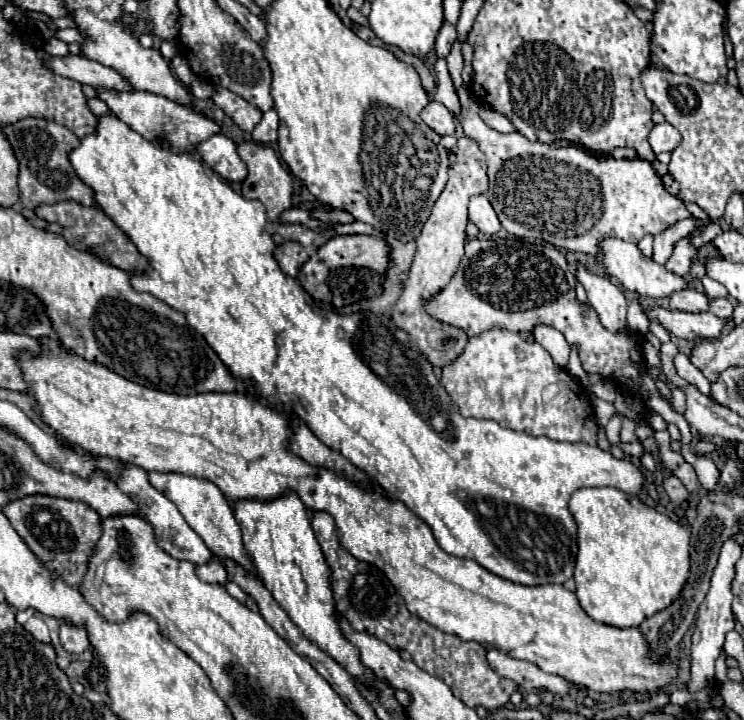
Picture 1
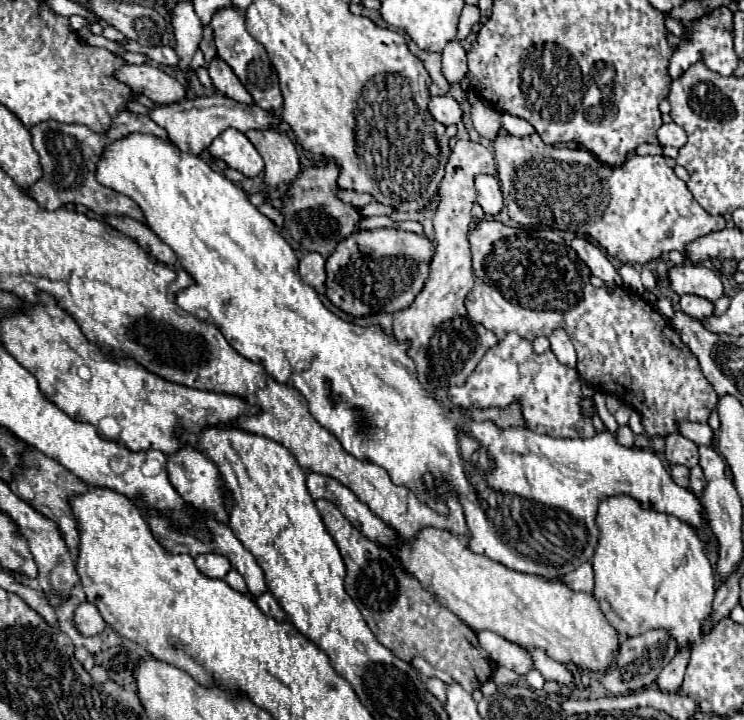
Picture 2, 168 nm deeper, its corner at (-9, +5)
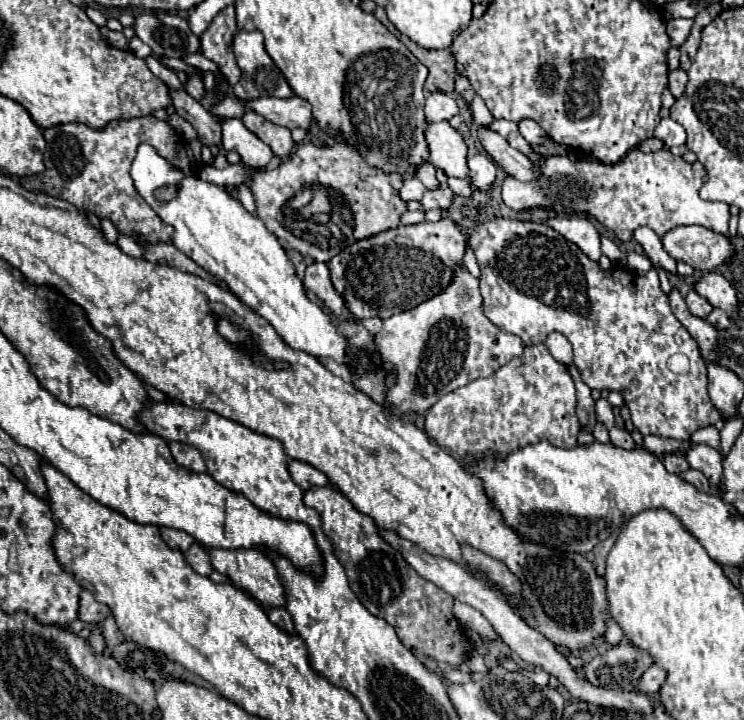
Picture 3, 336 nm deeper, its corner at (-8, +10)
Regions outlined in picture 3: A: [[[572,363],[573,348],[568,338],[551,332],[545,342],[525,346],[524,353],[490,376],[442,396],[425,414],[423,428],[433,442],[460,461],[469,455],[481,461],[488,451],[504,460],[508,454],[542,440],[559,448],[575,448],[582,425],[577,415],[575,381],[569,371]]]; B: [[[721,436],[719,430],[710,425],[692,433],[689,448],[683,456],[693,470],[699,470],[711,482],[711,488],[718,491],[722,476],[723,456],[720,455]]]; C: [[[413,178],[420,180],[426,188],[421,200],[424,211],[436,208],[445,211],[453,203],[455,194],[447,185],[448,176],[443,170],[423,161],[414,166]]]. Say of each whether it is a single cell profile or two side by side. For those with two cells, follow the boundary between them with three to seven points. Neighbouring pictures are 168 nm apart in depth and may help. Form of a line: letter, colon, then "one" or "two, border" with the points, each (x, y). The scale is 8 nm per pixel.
A: two, border (543, 342), (555, 359), (568, 366)
B: two, border (690, 441), (706, 443), (718, 449)
C: two, border (437, 169), (436, 176), (439, 186), (435, 190), (426, 191)

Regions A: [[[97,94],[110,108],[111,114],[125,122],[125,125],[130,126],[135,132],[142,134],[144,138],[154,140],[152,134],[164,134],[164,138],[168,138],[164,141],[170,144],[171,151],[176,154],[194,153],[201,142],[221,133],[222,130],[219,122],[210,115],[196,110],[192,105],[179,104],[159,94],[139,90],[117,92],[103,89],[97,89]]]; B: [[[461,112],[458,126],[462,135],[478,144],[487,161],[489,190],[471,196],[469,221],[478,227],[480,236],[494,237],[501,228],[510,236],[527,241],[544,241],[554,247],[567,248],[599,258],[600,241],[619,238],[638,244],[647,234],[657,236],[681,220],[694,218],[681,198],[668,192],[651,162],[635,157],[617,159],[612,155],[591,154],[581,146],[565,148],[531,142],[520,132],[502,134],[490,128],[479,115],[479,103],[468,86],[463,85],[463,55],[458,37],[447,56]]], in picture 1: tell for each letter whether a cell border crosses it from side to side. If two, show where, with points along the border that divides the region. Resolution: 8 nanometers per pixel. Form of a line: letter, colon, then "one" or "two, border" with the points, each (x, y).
A: one
B: two, border (487, 193), (487, 198), (495, 211), (501, 227)

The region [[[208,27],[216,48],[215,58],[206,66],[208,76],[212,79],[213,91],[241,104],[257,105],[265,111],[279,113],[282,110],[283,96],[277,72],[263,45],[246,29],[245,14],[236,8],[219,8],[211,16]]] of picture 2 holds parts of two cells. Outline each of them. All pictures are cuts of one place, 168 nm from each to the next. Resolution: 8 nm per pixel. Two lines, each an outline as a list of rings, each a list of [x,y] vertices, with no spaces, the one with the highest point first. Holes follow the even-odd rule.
[[[219,8],[211,16],[208,27],[214,39],[216,57],[225,61],[230,69],[233,69],[233,73],[237,75],[239,81],[253,97],[254,105],[265,111],[279,113],[282,110],[283,96],[277,72],[263,45],[254,39],[246,29],[245,14],[240,13],[236,8]]]
[[[215,56],[206,66],[206,71],[208,71],[209,78],[212,79],[215,93],[230,97],[241,104],[254,105],[253,97],[225,61]]]

